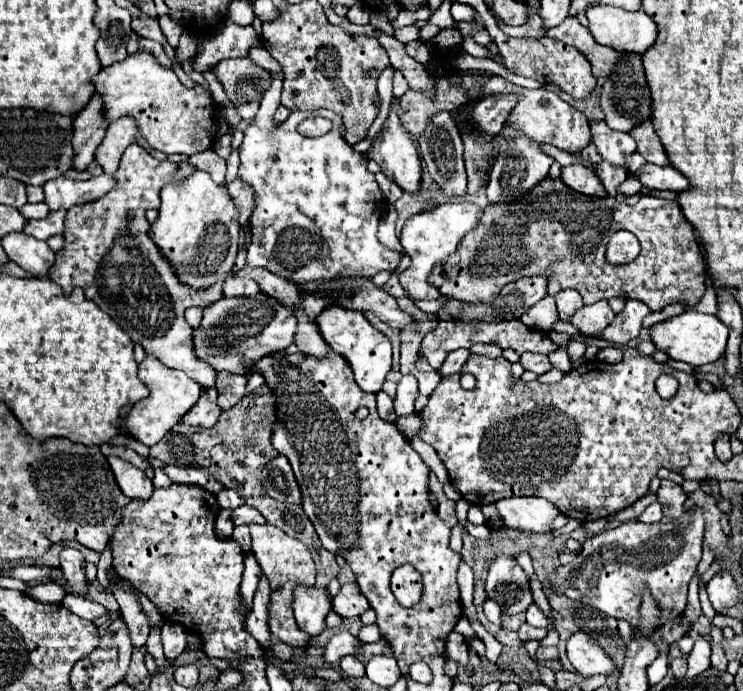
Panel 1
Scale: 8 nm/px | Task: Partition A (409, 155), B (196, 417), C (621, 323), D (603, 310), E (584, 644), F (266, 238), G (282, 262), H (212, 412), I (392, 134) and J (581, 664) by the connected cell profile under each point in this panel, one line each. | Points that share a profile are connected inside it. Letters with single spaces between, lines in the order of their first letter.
A I
B H
C
D
E J
F G

